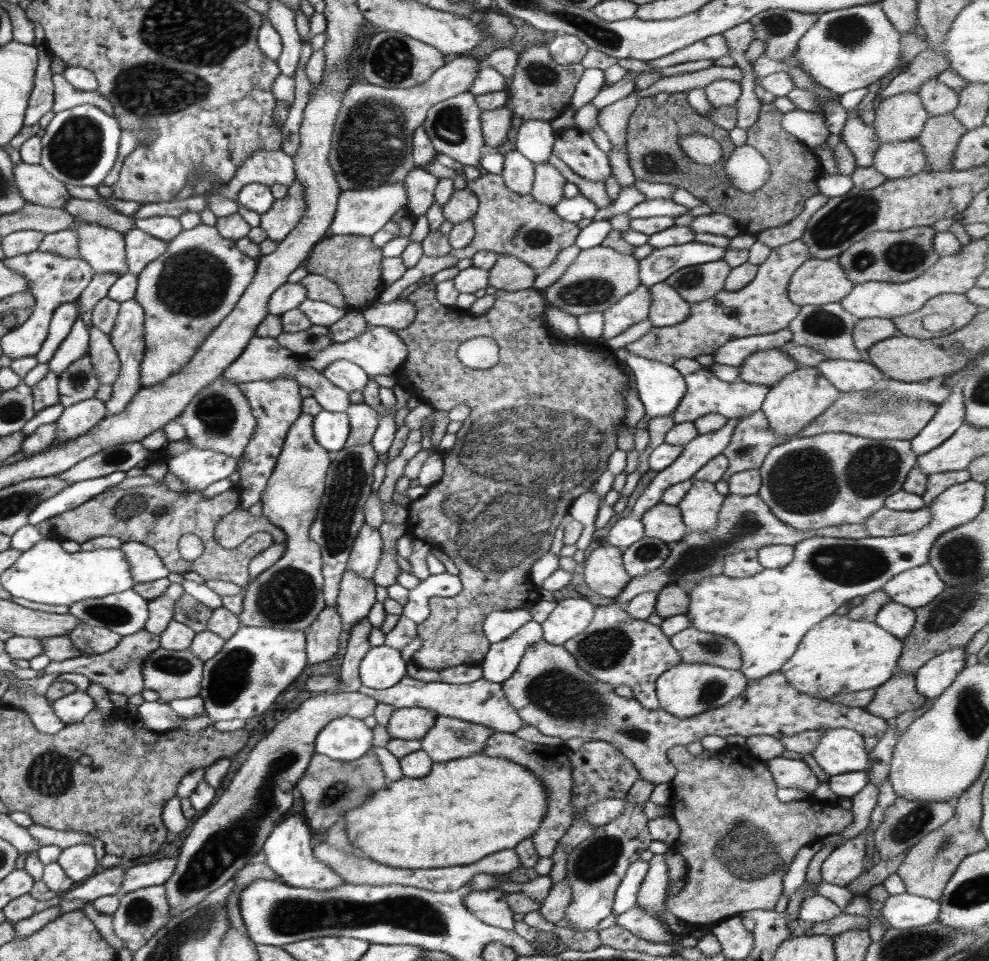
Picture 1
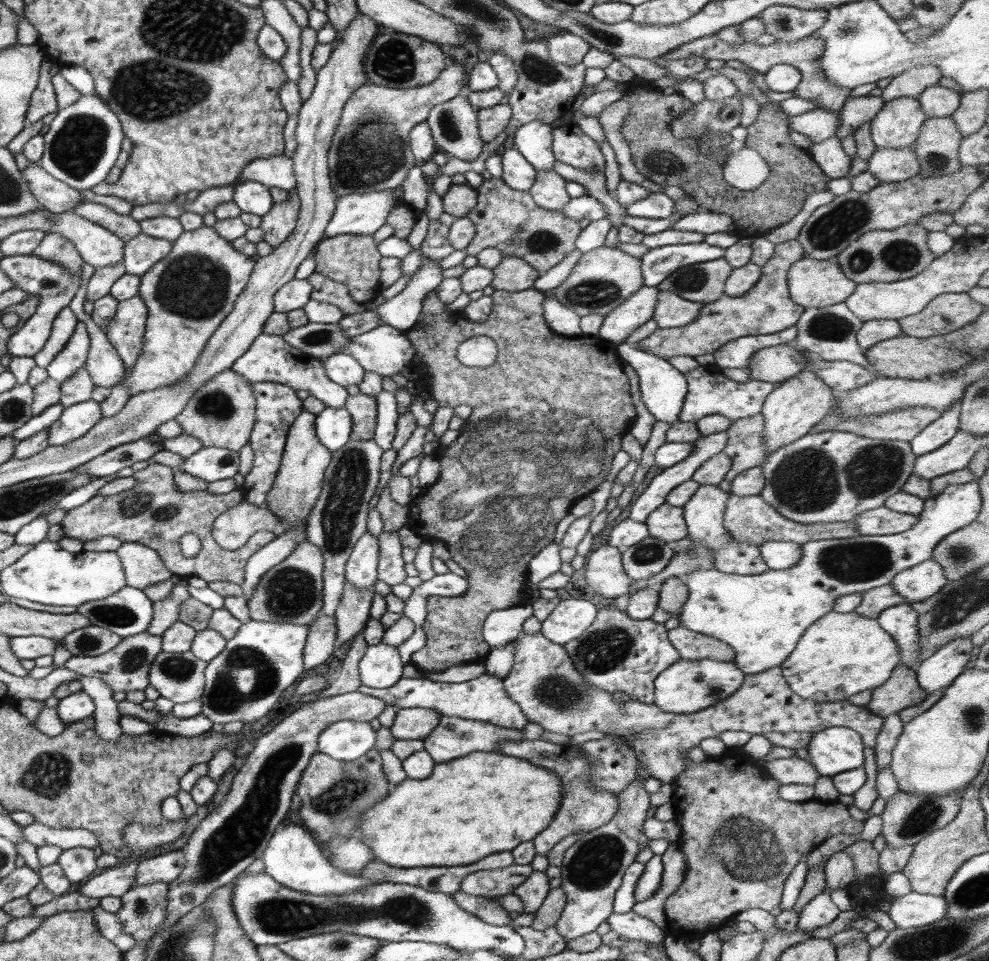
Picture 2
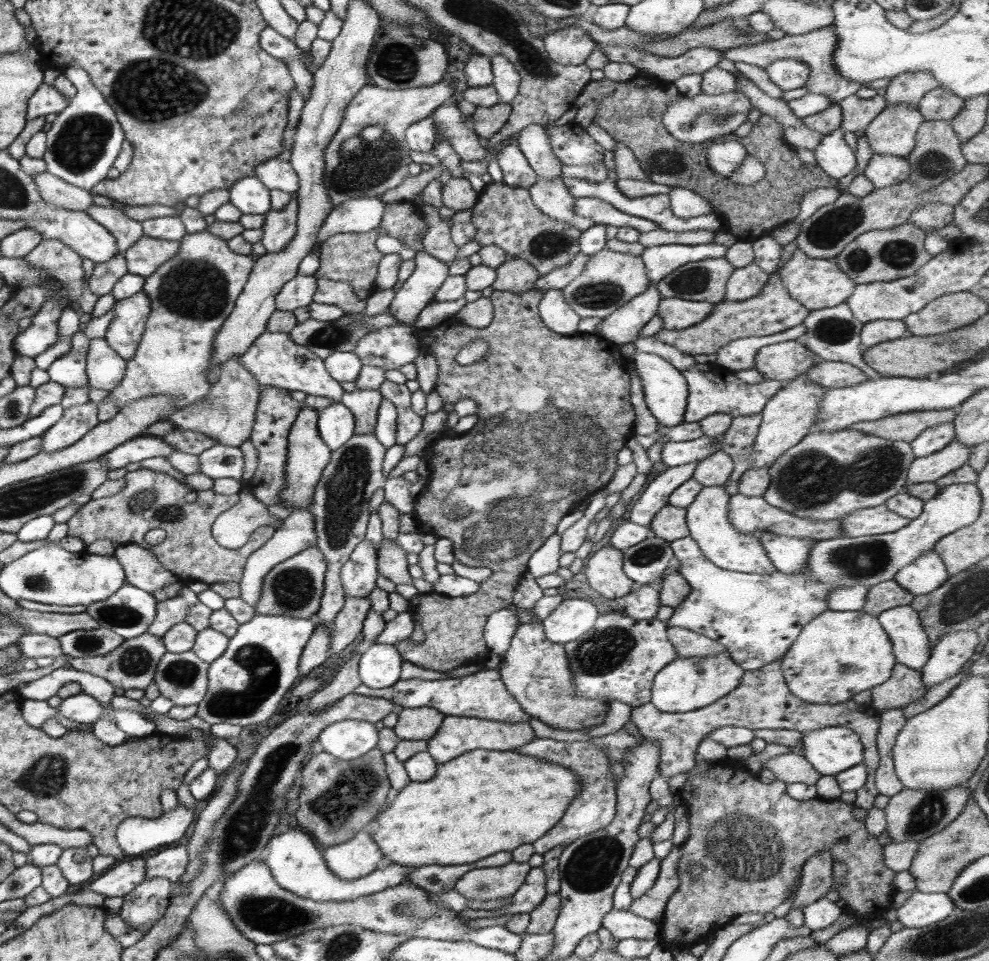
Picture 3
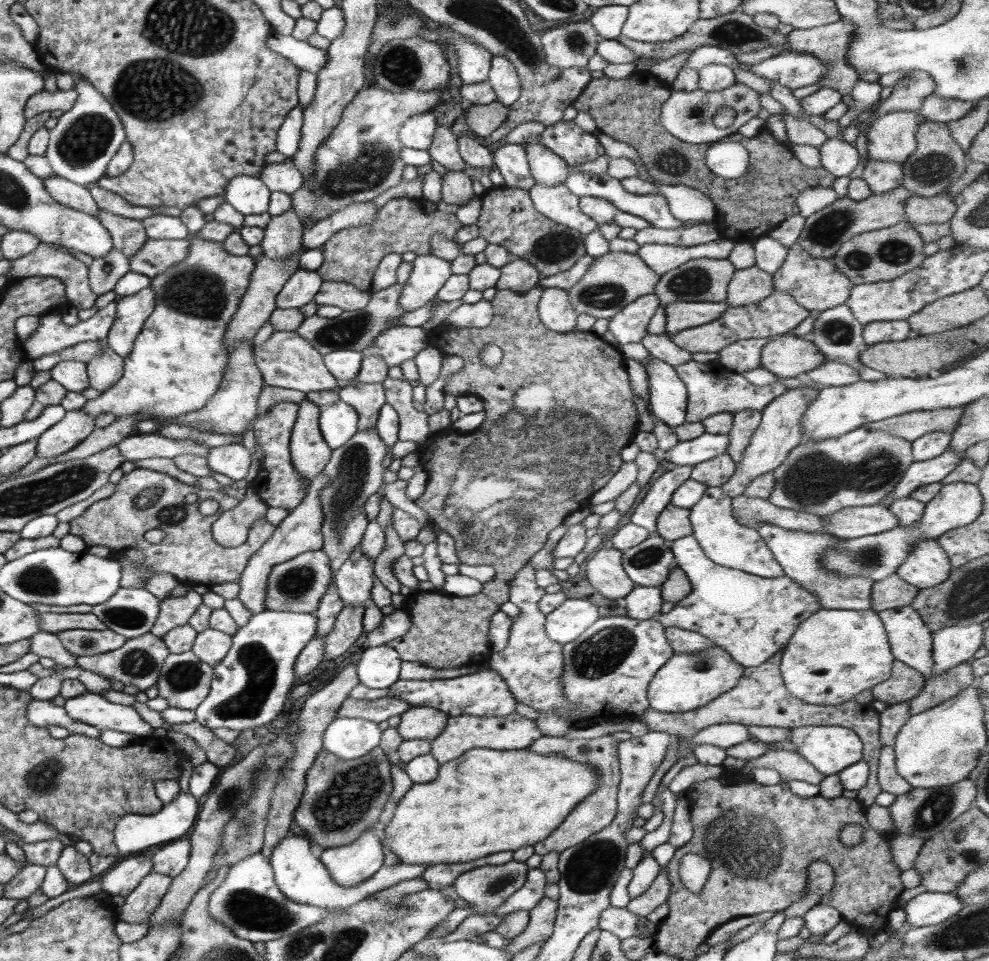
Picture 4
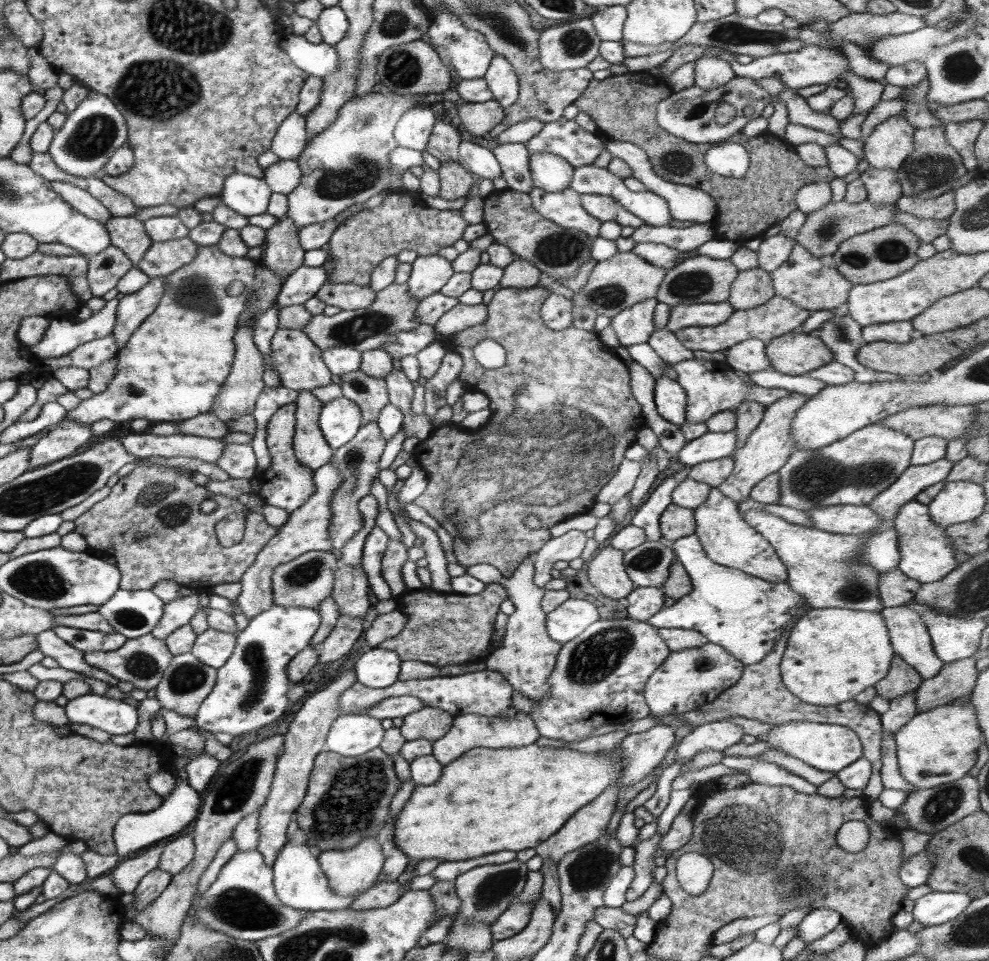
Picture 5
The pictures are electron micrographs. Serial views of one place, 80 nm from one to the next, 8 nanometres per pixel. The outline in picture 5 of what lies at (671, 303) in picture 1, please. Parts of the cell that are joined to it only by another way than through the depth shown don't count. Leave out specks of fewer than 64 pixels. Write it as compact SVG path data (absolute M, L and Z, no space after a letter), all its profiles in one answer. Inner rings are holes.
M729 301L695 305L679 304L671 307L670 320L666 328L674 333L685 326L716 326L726 322L734 309Z

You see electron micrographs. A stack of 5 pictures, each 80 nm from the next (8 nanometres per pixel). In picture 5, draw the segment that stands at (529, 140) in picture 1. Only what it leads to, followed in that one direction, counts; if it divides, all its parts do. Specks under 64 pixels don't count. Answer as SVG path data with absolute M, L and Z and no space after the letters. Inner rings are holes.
M548 152L530 154L529 166L534 187L548 192L570 188L574 168L558 156Z

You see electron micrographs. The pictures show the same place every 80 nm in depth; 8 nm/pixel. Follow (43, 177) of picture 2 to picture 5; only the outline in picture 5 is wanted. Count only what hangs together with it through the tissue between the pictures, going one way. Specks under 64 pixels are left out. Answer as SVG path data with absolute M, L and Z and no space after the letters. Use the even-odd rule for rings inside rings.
M51 182L52 190L56 191L60 198L64 199L66 203L72 208L79 210L84 216L93 218L98 222L101 222L104 226L110 217L114 217L108 209L100 203L94 196L91 196L78 188L78 186L72 186L68 182Z

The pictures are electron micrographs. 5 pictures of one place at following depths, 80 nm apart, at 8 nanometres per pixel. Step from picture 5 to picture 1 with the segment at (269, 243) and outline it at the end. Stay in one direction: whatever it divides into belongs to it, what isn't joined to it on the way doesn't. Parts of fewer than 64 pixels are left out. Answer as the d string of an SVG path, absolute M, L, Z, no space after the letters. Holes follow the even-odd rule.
M294 182L287 188L285 198L275 200L268 212L261 214L259 227L267 234L268 239L280 242L300 222L304 216L304 190L300 182Z

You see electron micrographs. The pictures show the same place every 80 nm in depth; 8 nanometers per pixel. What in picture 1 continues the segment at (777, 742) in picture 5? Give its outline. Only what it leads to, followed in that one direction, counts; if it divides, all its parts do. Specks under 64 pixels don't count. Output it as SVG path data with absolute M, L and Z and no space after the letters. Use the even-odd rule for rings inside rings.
M848 728L827 729L811 754L830 776L866 771L869 766L869 754L862 736Z

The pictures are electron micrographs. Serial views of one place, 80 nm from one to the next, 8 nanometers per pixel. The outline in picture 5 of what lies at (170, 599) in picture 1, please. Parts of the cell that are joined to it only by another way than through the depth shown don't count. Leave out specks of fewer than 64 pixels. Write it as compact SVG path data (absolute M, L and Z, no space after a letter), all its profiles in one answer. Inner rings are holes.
M199 592L164 603L164 612L158 625L151 631L154 638L166 640L174 630L190 625L192 618L199 612Z

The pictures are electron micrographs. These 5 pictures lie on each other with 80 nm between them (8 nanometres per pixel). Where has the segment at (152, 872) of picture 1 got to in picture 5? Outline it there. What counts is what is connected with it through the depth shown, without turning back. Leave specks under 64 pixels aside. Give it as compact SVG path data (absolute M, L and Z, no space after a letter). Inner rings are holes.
M191 835L175 837L168 844L164 845L157 868L177 875L193 861L194 853L195 846Z

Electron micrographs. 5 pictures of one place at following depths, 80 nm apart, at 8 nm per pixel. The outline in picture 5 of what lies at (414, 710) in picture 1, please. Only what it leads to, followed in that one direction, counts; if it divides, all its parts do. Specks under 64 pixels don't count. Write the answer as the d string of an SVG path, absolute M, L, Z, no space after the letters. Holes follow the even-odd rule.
M426 706L423 709L417 710L415 713L407 714L403 718L403 725L399 729L406 741L425 739L434 742L443 738L448 730L451 729L453 718L454 716L445 710Z

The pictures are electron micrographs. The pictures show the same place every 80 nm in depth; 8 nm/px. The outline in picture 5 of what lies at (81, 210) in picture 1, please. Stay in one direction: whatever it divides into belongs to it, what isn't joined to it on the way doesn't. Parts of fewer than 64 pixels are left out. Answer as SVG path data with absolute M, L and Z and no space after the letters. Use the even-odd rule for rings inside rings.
M114 216L107 220L105 227L111 238L111 245L121 248L133 266L138 266L153 241L143 222L135 217Z

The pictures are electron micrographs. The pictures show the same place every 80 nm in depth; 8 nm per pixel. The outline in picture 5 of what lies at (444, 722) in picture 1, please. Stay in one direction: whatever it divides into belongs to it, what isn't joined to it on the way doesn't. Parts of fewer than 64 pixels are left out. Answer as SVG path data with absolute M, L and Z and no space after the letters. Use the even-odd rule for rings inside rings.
M519 712L512 717L485 717L478 714L465 714L453 718L451 729L443 738L435 740L432 744L432 757L442 765L450 764L468 750L506 749L517 748L535 744L540 739L539 730L529 714Z

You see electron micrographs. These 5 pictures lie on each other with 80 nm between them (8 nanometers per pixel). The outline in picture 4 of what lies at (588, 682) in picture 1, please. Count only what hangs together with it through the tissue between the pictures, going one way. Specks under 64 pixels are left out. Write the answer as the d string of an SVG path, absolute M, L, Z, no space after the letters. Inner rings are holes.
M529 560L510 582L509 601L516 604L520 614L512 618L512 627L508 636L506 649L492 652L485 664L490 670L501 675L508 690L514 695L517 702L532 706L538 712L554 712L563 718L573 718L571 712L575 706L564 696L560 677L564 667L563 646L553 642L545 632L545 615L540 613L538 602L544 596L544 589L537 585L535 568ZM784 649L780 651L780 653L775 654L772 656L772 658L768 658L768 661L764 662L764 665L756 666L756 667L751 667L751 668L745 668L743 676L739 679L738 685L736 687L731 688L728 692L724 693L723 695L721 694L718 698L715 698L714 700L711 700L708 702L708 704L704 706L700 706L698 709L694 710L689 710L688 712L681 712L681 713L661 713L660 711L654 710L652 707L648 707L645 711L644 714L641 714L638 718L639 721L643 722L647 728L651 732L656 732L656 733L666 733L670 735L673 739L676 737L680 737L680 742L679 745L680 747L678 748L678 755L677 755L677 760L679 761L681 758L688 758L688 756L692 756L693 752L692 750L688 750L686 748L686 745L688 745L688 741L696 735L696 733L700 732L703 728L706 728L707 726L712 726L713 724L724 724L725 722L732 722L734 724L740 724L742 723L744 726L778 726L780 728L798 728L799 726L844 726L846 728L849 728L850 730L853 730L853 732L859 737L859 740L862 742L863 745L863 757L862 760L866 762L869 766L869 777L867 778L867 783L860 788L858 791L857 795L857 801L865 808L867 809L869 806L872 806L872 804L875 803L876 797L878 794L882 792L878 779L877 779L877 768L879 765L879 755L881 752L882 743L880 743L880 732L879 732L879 710L875 708L874 704L860 704L859 702L856 702L854 699L840 703L839 705L812 705L808 704L807 702L802 702L799 698L794 698L792 694L790 694L790 691L785 687L785 683L783 682L782 676L781 676L781 671L780 671L780 664L781 664L781 658L782 658L782 653L784 652Z

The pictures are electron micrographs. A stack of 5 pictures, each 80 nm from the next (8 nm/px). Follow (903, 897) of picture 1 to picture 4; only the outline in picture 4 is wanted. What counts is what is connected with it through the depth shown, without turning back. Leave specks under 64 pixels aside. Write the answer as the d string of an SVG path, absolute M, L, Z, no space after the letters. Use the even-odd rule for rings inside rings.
M928 892L911 898L904 906L906 922L920 928L940 924L958 914L965 904L952 893Z

